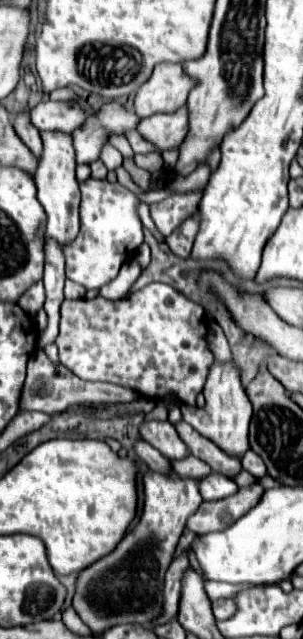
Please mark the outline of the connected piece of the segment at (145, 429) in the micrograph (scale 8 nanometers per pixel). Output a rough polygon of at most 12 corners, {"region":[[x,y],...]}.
{"region":[[144,422],[142,438],[168,460],[190,452],[170,422]]}

